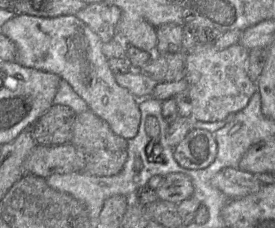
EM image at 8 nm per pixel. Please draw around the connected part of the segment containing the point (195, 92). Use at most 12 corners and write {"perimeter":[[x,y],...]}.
{"perimeter":[[249,50],[186,54],[190,122],[220,121],[258,90]]}

